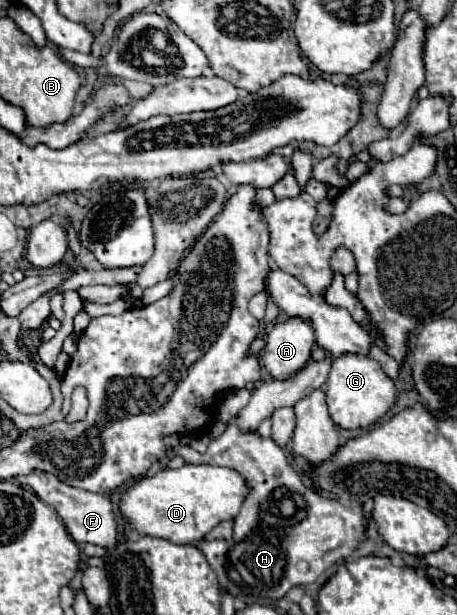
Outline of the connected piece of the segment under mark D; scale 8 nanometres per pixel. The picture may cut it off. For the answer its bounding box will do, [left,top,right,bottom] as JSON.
[120,464,250,544]

